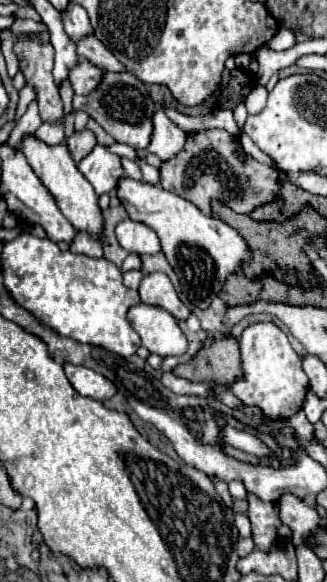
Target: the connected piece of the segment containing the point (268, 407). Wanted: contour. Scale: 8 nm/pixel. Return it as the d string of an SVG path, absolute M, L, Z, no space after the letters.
M257 323L243 331L239 347L243 361L243 381L235 381L231 393L235 393L245 405L259 407L271 419L293 417L303 407L309 389L301 357L289 345L287 335L273 323Z

